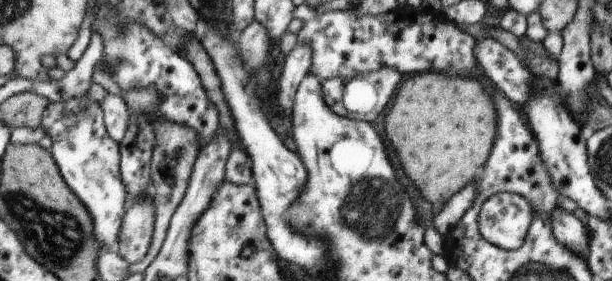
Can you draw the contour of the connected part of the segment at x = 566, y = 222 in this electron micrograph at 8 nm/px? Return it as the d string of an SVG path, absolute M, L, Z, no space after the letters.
M556 207L551 213L551 224L554 236L560 244L567 247L571 252L586 257L590 245L588 243L588 227L578 220L574 215L562 208Z

